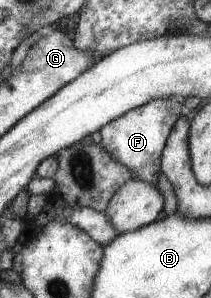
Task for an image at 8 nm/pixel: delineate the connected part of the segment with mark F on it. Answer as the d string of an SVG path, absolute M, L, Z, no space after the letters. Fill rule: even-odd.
M153 100L143 106L129 110L127 114L109 122L100 129L102 146L114 160L132 171L132 179L158 185L157 176L161 172L160 159L167 145L173 126L183 113L181 103L172 104L170 100Z

